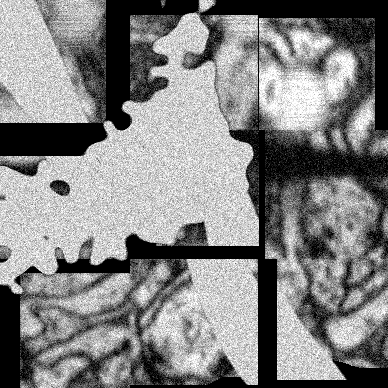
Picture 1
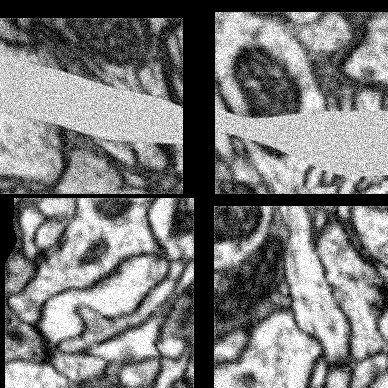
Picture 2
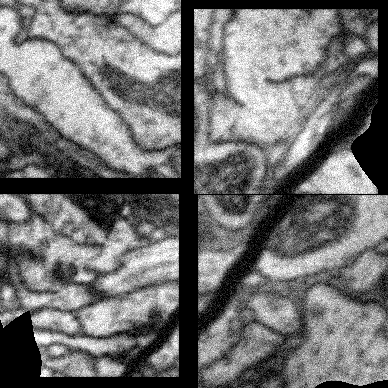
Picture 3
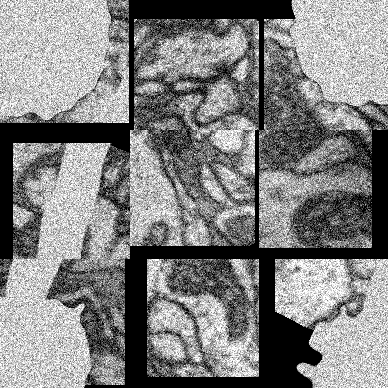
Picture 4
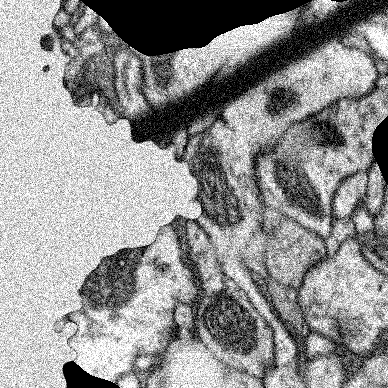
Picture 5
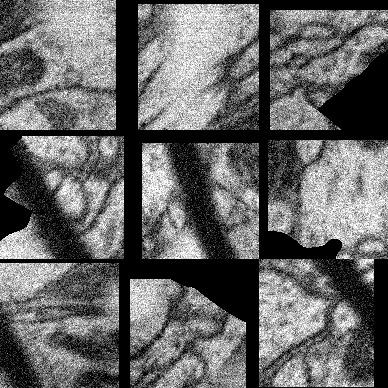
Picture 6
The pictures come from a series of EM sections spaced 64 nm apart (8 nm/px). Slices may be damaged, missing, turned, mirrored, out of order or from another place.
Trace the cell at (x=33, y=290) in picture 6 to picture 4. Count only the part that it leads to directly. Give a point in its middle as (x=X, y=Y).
(x=351, y=128)

